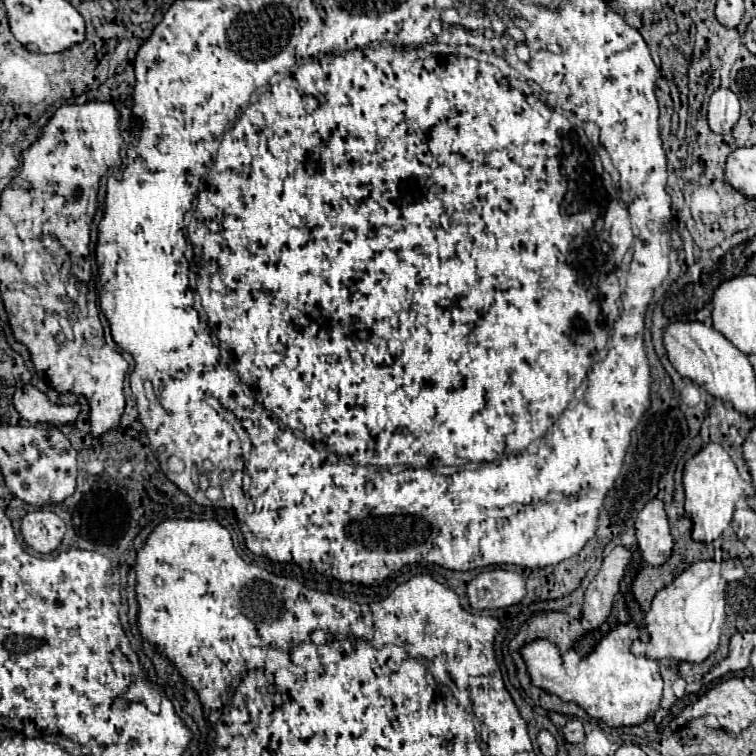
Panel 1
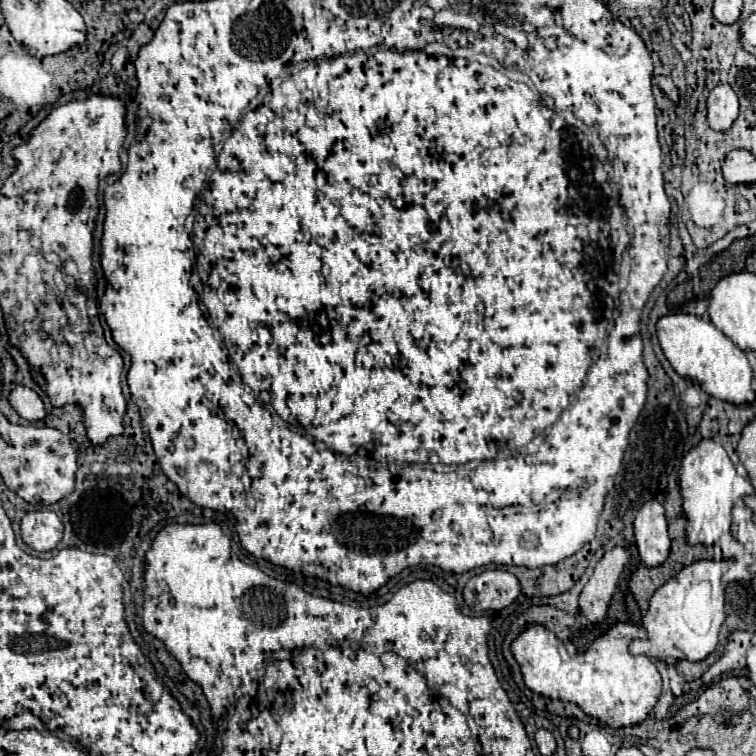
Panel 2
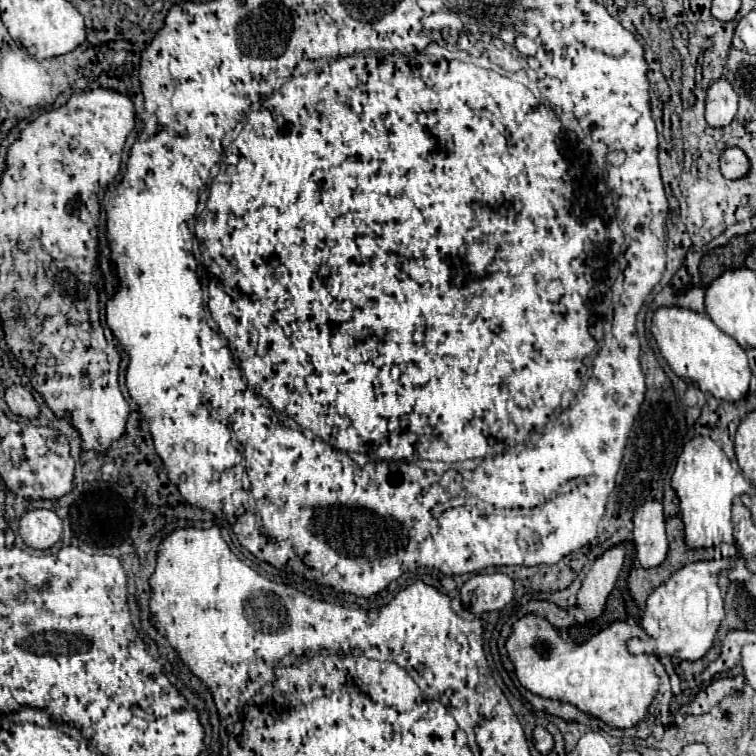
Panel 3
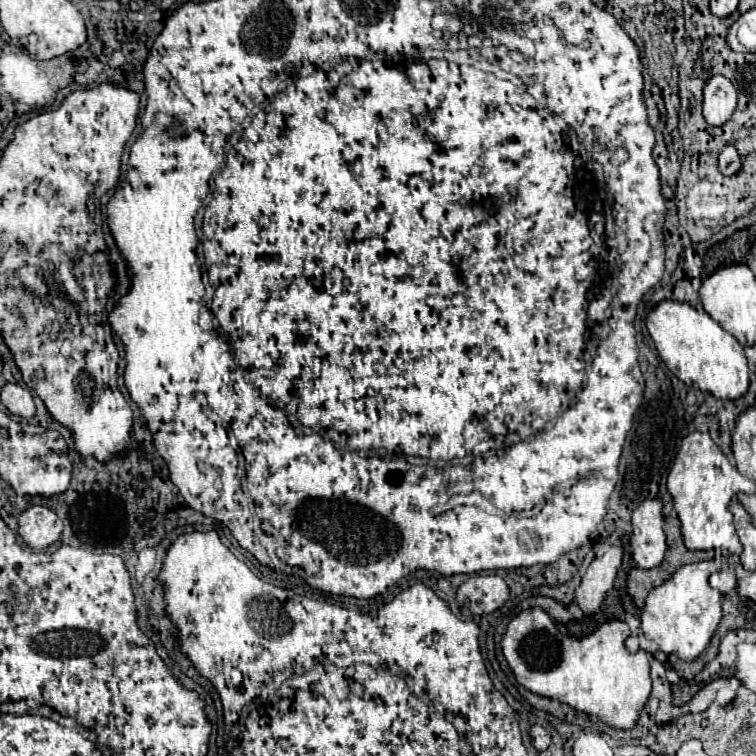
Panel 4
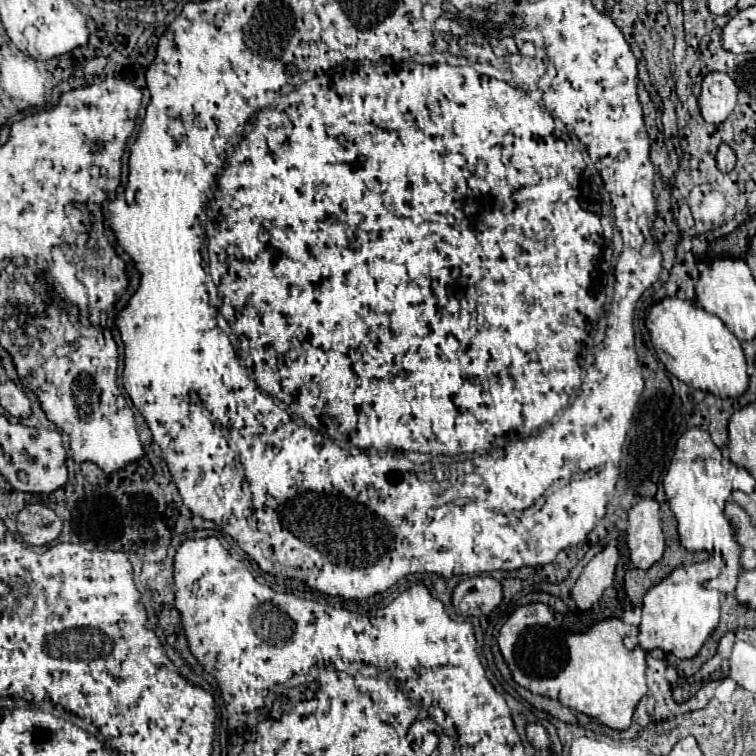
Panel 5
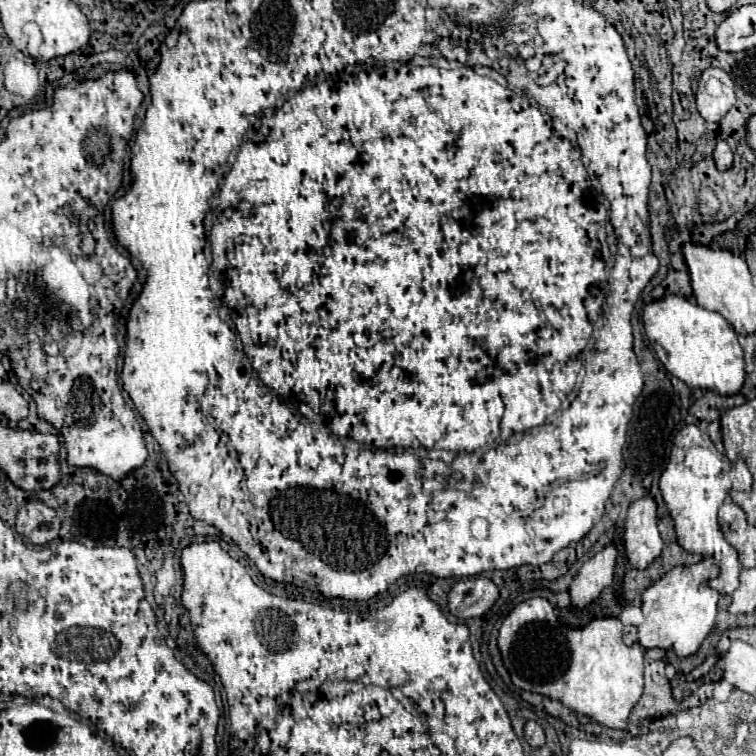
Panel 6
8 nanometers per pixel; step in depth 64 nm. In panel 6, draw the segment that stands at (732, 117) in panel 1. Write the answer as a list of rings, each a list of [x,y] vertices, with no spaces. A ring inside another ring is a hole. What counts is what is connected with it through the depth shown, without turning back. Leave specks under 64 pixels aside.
[[[708,68],[702,72],[696,92],[696,106],[706,122],[720,122],[734,102],[734,82],[722,68]]]

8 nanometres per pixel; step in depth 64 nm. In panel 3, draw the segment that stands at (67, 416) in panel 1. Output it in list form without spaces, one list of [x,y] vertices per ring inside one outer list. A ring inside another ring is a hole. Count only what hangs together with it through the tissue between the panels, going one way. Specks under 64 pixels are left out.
[[[10,386],[8,390],[6,390],[6,404],[10,406],[10,410],[16,414],[16,416],[22,416],[22,418],[26,418],[26,420],[34,420],[34,418],[38,418],[38,414],[40,414],[40,406],[38,406],[38,402],[34,400],[34,396],[32,396],[32,392],[28,390],[28,388],[24,388],[24,386]]]

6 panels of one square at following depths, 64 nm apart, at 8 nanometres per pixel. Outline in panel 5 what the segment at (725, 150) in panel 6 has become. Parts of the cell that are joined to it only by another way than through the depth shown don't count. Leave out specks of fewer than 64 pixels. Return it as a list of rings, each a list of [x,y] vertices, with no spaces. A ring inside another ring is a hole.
[[[722,144],[722,146],[718,148],[716,162],[718,162],[718,168],[720,168],[722,172],[730,172],[730,170],[736,166],[736,154],[734,154],[734,150],[732,150],[728,144]]]

